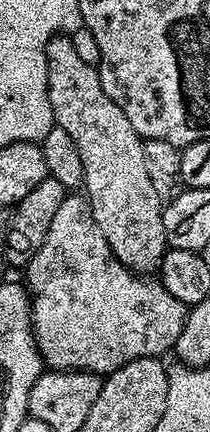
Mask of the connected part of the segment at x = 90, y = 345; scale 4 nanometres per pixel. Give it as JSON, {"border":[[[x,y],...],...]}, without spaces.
{"border":[[[82,193],[67,194],[64,205],[60,205],[56,217],[52,220],[52,226],[48,229],[48,237],[44,237],[44,245],[36,249],[36,253],[25,264],[26,279],[25,286],[28,288],[30,298],[30,322],[34,328],[34,342],[38,344],[38,351],[42,355],[42,362],[47,368],[60,371],[93,371],[96,375],[103,377],[111,371],[120,369],[128,361],[136,361],[136,357],[162,357],[165,351],[169,352],[173,348],[174,342],[180,337],[180,333],[186,324],[186,313],[188,307],[172,297],[166,288],[162,287],[161,282],[154,277],[143,277],[129,271],[121,261],[112,253],[108,241],[104,241],[104,233],[100,233],[100,225],[92,217],[90,200]]]}

